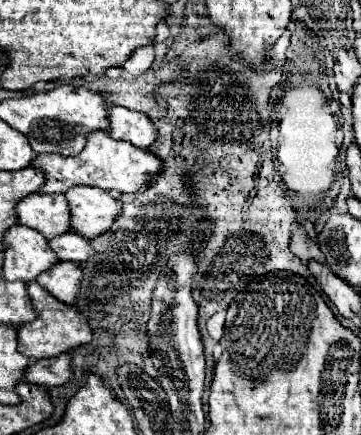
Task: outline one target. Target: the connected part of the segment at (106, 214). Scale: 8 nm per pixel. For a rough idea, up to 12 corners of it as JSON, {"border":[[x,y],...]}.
{"border":[[99,188],[65,192],[71,232],[91,240],[119,216],[119,200]]}

